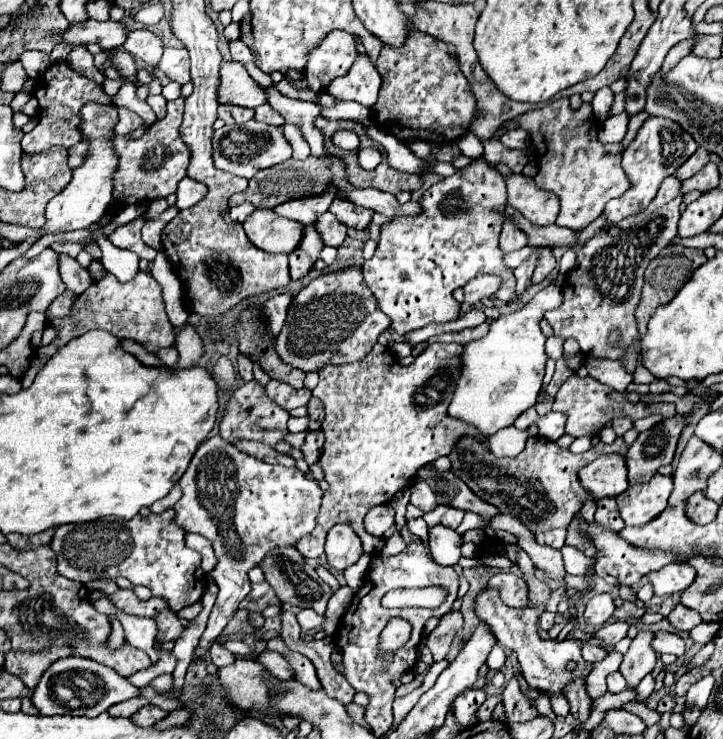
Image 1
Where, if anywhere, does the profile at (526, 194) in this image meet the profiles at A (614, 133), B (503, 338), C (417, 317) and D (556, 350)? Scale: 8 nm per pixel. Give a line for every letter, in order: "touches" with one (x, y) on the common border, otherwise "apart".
A: apart
B: apart
C: touches (506, 191)
D: apart

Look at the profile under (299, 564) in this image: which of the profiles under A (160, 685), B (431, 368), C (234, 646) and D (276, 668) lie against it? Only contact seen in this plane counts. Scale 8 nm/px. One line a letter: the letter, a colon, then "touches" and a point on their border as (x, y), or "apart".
A: apart
B: touches (299, 552)
C: apart
D: apart

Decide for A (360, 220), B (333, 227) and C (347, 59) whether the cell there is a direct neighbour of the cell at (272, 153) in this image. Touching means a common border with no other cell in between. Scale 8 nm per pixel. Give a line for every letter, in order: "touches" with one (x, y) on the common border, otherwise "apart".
A: apart
B: apart
C: apart

